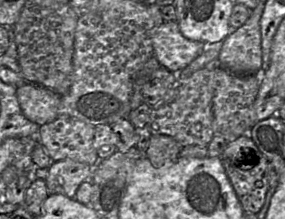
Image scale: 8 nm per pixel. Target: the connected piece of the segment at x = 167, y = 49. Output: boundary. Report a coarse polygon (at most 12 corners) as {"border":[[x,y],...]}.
{"border":[[177,21],[153,35],[153,56],[171,72],[186,68],[204,43],[185,38]]}

